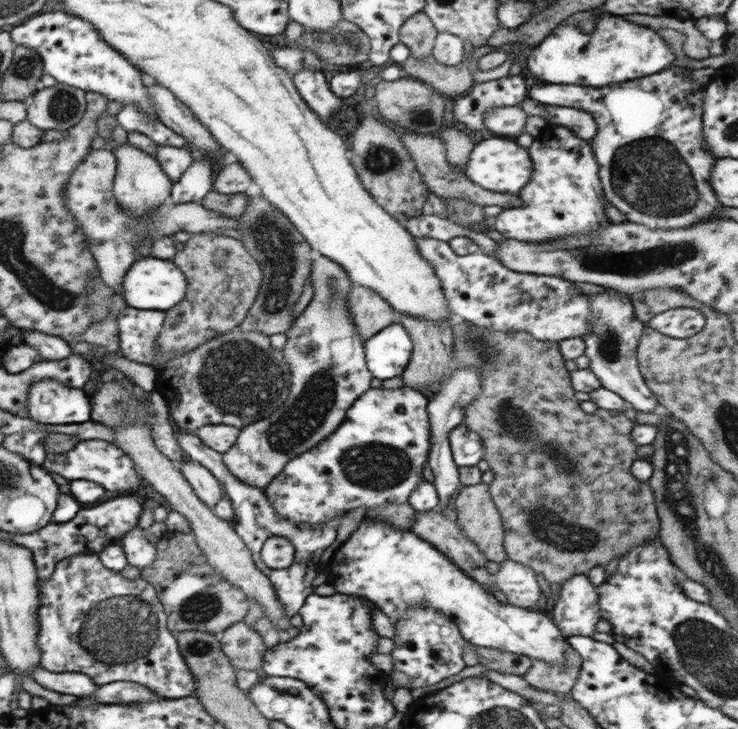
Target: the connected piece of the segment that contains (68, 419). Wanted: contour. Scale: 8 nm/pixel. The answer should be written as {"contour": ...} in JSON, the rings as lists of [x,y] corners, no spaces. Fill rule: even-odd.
{"contour":[[[48,377],[28,389],[25,416],[40,424],[80,424],[90,420],[90,396],[82,388],[66,387]]]}

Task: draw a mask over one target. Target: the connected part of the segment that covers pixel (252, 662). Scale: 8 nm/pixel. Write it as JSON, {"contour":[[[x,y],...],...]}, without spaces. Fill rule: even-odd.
{"contour":[[[246,621],[231,624],[219,634],[222,651],[228,655],[234,670],[246,669],[260,672],[262,657],[269,648],[254,627]]]}

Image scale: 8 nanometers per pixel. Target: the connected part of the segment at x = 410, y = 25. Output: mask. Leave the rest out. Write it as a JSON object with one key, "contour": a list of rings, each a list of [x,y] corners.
{"contour":[[[420,12],[404,22],[399,31],[399,42],[410,49],[412,56],[421,60],[432,56],[438,33],[430,18]]]}

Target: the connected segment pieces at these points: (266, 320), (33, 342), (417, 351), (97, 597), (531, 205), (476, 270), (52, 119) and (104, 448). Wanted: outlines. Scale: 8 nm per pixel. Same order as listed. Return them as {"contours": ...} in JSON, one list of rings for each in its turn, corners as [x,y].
{"contours":[[[[260,194],[248,198],[248,208],[236,219],[236,230],[241,233],[240,240],[249,254],[259,261],[264,273],[256,300],[246,319],[238,327],[246,332],[262,332],[268,336],[284,334],[298,318],[292,310],[303,292],[304,284],[308,281],[308,274],[312,272],[312,248],[296,230],[296,226]]],[[[21,331],[21,344],[30,346],[34,350],[38,350],[38,354],[43,360],[62,360],[72,355],[67,341],[54,335],[50,336],[38,331]]],[[[398,314],[396,322],[399,322],[408,331],[413,346],[409,363],[401,374],[404,386],[418,391],[420,386],[428,388],[428,386],[438,384],[442,380],[446,368],[454,360],[454,335],[451,322],[444,320],[442,324],[436,324],[436,322],[414,318],[408,314]]],[[[76,554],[58,562],[54,573],[48,577],[48,580],[44,579],[42,581],[42,585],[39,585],[39,601],[40,633],[38,641],[40,653],[42,653],[42,656],[40,656],[40,665],[42,665],[43,670],[55,673],[80,672],[90,676],[97,685],[116,681],[132,681],[148,687],[148,689],[154,691],[160,698],[166,699],[179,699],[190,695],[194,696],[194,693],[196,693],[196,678],[192,676],[190,668],[188,668],[186,662],[184,662],[184,658],[182,658],[182,654],[180,654],[175,634],[168,629],[167,614],[165,613],[164,606],[162,606],[154,586],[142,578],[142,576],[130,580],[125,578],[120,571],[116,572],[106,568],[97,554]]],[[[548,125],[544,135],[534,138],[528,152],[534,169],[530,181],[519,194],[524,208],[503,209],[495,216],[495,230],[508,239],[540,243],[566,235],[600,233],[610,224],[604,207],[598,161],[590,141],[576,137],[564,126]]],[[[417,238],[418,253],[433,266],[455,318],[494,332],[529,332],[538,340],[560,342],[590,334],[590,303],[576,283],[562,276],[514,272],[484,254],[459,256],[446,241]]],[[[60,83],[37,90],[26,105],[25,120],[42,131],[68,131],[80,123],[87,110],[85,91]]],[[[107,440],[79,441],[68,452],[48,454],[45,456],[42,468],[48,469],[50,474],[56,473],[62,476],[69,482],[71,480],[89,480],[102,486],[106,491],[119,492],[119,494],[138,494],[144,488],[141,475],[128,453]]]]}

